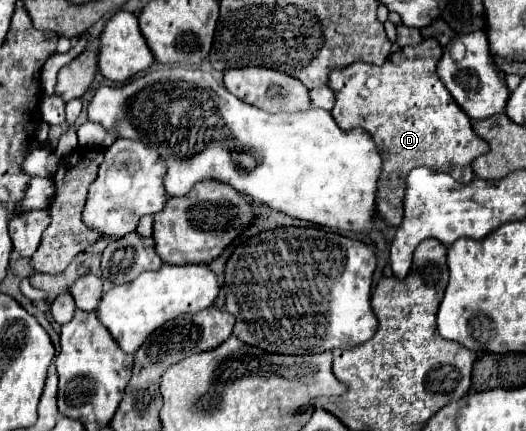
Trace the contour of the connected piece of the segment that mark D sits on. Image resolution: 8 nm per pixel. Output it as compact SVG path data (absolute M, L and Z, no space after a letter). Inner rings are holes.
M427 38L421 44L417 44L415 48L407 46L407 48L401 48L399 52L391 54L383 66L357 62L347 68L333 70L329 74L329 86L337 98L335 108L331 110L335 122L343 130L351 130L357 126L365 128L373 136L373 140L383 156L383 172L381 172L379 190L377 190L377 214L389 226L399 226L399 222L403 218L403 178L407 178L407 174L415 166L431 166L441 172L451 172L451 176L457 182L469 184L475 178L471 162L477 156L487 154L487 150L489 150L487 142L475 134L469 116L451 98L451 94L443 86L443 82L439 82L439 76L435 74L435 66L439 60L435 50L439 50L439 58L441 58L443 48L439 46L439 42L435 38Z

